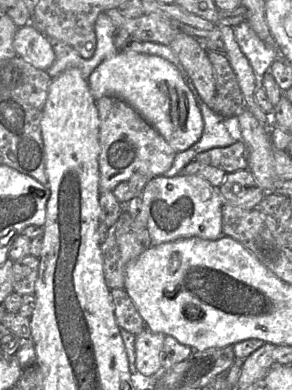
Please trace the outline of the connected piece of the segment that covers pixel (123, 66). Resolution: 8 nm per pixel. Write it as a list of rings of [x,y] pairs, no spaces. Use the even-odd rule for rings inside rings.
[[[121,50],[91,73],[88,85],[95,100],[115,96],[132,106],[177,152],[193,146],[202,136],[204,121],[196,100],[178,69],[168,60]]]

